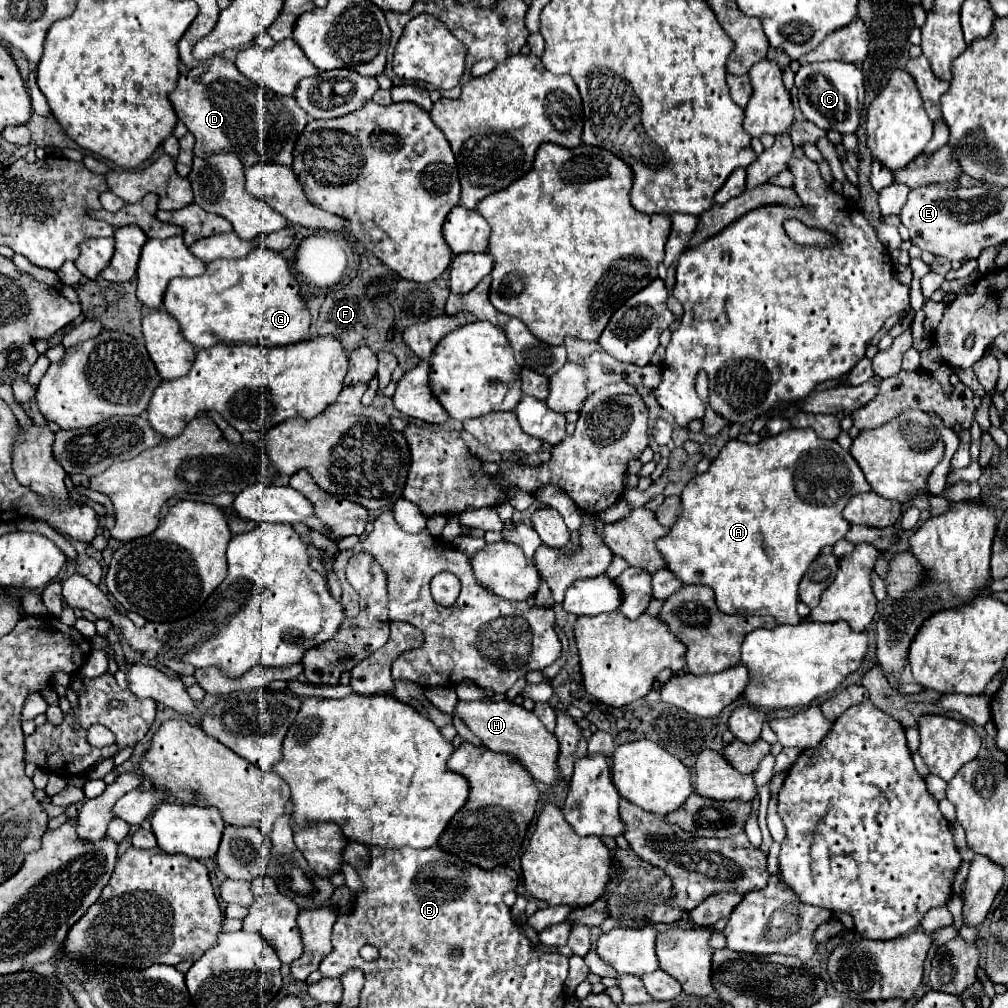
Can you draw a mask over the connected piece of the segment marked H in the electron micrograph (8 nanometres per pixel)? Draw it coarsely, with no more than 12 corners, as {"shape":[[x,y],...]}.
{"shape":[[455,704],[467,728],[535,780],[557,784],[559,744],[523,706]]}

